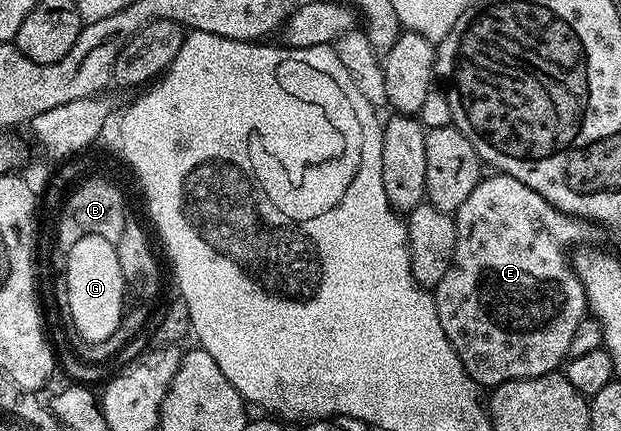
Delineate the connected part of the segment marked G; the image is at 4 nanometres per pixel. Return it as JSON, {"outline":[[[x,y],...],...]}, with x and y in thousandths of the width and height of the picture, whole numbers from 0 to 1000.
{"outline":[[[137,545],[137,555],[124,555],[124,564],[118,564],[118,573],[105,589],[105,606],[108,606],[105,719],[114,733],[114,745],[121,752],[130,789],[142,791],[140,800],[147,805],[164,803],[167,794],[177,791],[187,780],[184,773],[190,768],[192,752],[198,745],[201,664],[195,615],[190,608],[187,561],[163,555],[163,545]]]}

